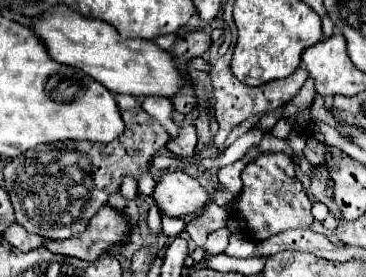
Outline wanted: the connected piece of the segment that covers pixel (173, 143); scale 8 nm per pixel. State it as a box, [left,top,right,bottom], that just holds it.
[168,125,198,157]

